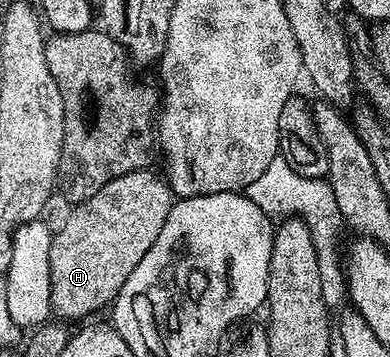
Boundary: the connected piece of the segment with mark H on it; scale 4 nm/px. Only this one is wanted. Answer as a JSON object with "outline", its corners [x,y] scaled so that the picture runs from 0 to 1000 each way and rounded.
{"outline":[[[379,468],[331,479],[331,490],[310,490],[249,546],[200,566],[192,585],[162,619],[154,641],[138,644],[126,692],[126,765],[131,770],[131,874],[164,902],[203,899],[251,866],[272,868],[292,846],[310,815],[321,782],[341,770],[341,748],[372,725],[372,703],[403,681],[403,658],[413,658],[413,636],[423,636],[423,613],[433,613],[433,591],[444,571],[438,521],[415,493]]]}

